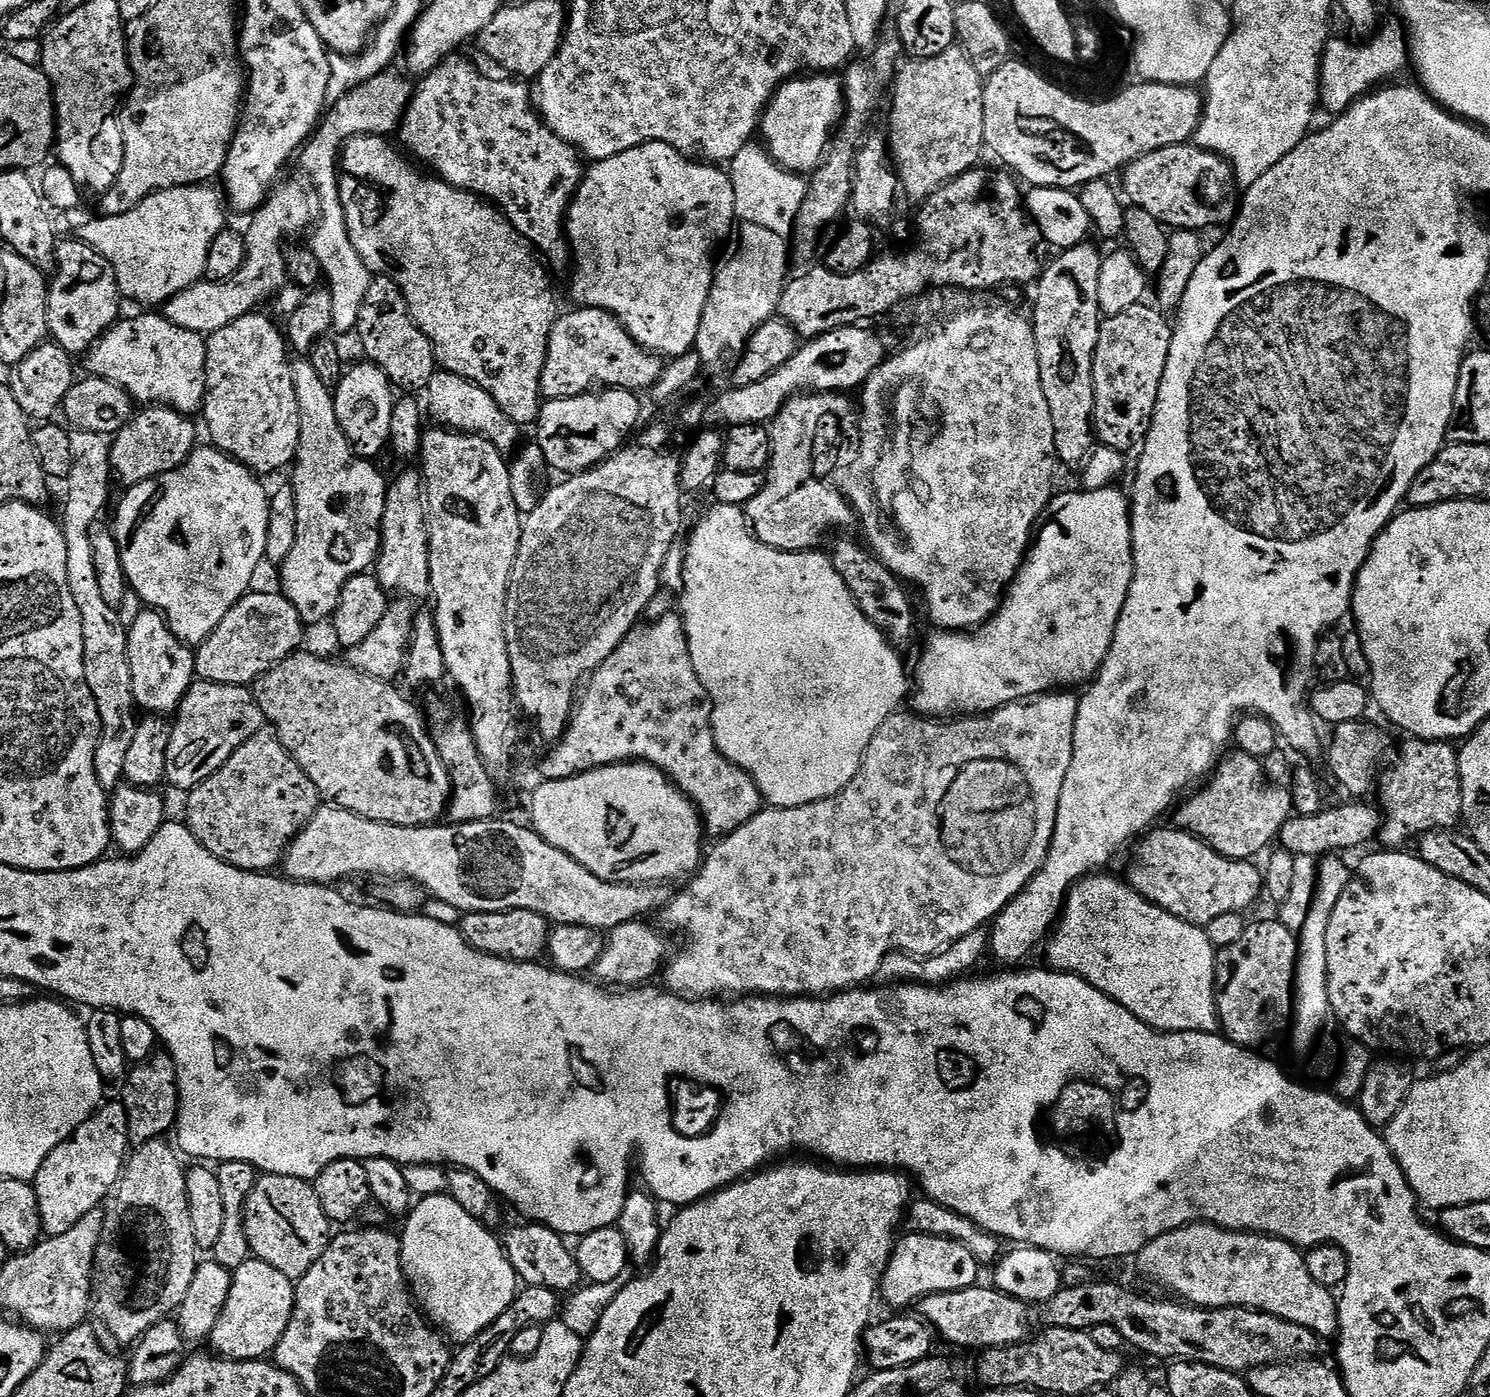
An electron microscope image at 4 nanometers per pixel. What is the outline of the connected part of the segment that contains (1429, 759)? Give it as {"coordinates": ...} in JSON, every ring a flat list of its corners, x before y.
{"coordinates":[[1443,740,1405,741,1396,761,1389,763,1378,777,1378,804,1383,813,1378,840,1388,850,1403,849,1407,840,1415,841,1435,828,1456,828,1464,815,1459,751]]}

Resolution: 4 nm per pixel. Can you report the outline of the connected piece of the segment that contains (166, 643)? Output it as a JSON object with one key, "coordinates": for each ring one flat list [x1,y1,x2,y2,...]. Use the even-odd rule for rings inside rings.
{"coordinates":[[143,610,138,614,137,622,128,628,128,661,130,662,132,693,136,699,135,707,145,708,143,711,148,714,175,713,180,707,182,698,197,679,196,652,172,633,172,627,168,625,167,620,155,610]]}

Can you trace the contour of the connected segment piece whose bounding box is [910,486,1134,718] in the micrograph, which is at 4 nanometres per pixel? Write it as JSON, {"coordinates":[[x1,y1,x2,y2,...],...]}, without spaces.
{"coordinates":[[1116,486,1092,491,1077,490,1078,492,1064,492,1053,495,1048,504,1048,510,1042,517,1042,523,1035,533,1016,577,1008,586,1006,595,1001,599,1000,609,985,624,972,630,936,630,928,640,920,661,914,672,914,687,910,692,911,711,929,718,963,718,977,714,987,714,996,708,1007,704,1014,704,1028,699,1030,696,1041,696,1043,692,1053,690,1068,690,1072,684,1084,686,1091,681,1097,670,1102,666,1106,654,1110,650,1110,642,1114,638,1114,630,1118,626,1118,618,1122,614,1122,606,1126,606,1126,598,1130,594,1130,582,1134,578,1134,550,1132,549,1132,514,1130,500,1127,495,1119,492]]}

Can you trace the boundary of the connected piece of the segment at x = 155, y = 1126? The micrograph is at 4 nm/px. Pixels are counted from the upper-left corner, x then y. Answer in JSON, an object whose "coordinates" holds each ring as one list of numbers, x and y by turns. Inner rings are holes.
{"coordinates":[[153,1055,151,1058,137,1063,127,1073,126,1083,123,1085,124,1097,122,1103,128,1119,128,1139,133,1145,139,1146,167,1137,168,1131,175,1129,180,1115,180,1090,176,1066,171,1055]]}

